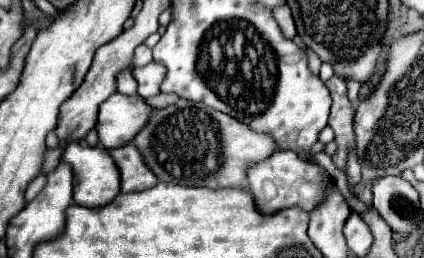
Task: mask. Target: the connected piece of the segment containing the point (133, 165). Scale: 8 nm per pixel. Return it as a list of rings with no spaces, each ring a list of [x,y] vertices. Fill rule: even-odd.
[[[128,143],[120,149],[108,149],[106,153],[114,159],[118,171],[120,171],[120,193],[144,191],[158,183],[158,179],[144,165],[138,149],[132,143]]]

